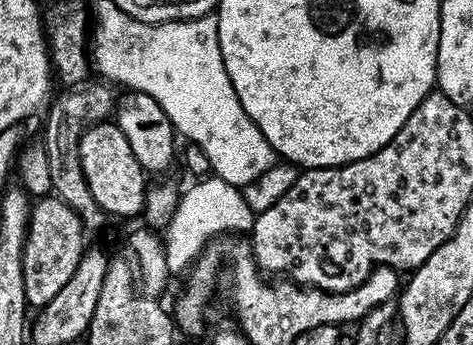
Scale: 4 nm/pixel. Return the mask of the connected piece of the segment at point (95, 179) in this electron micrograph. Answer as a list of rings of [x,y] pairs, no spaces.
[[[107,120],[90,126],[80,136],[78,151],[84,180],[102,211],[110,216],[119,214],[122,218],[141,215],[142,205],[146,203],[148,178],[136,156],[132,156],[132,148],[128,140],[124,140],[124,132],[120,132],[118,125]]]

